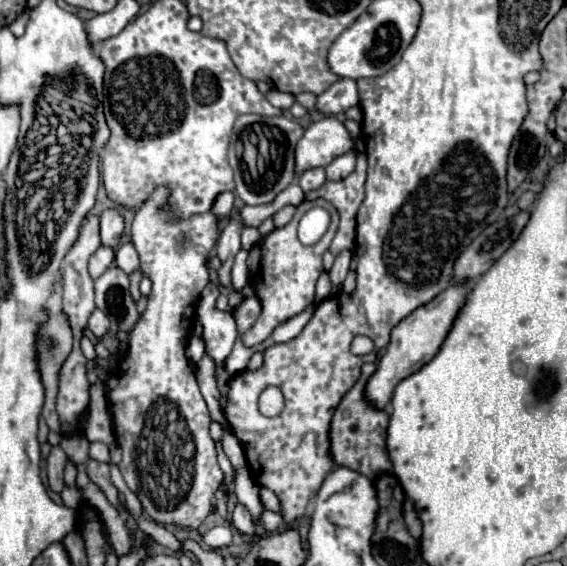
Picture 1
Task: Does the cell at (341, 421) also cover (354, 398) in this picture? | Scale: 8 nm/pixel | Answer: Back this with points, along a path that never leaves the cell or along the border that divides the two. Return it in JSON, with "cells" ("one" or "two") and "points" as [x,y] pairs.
{"cells":"one","points":[[353,413]]}

